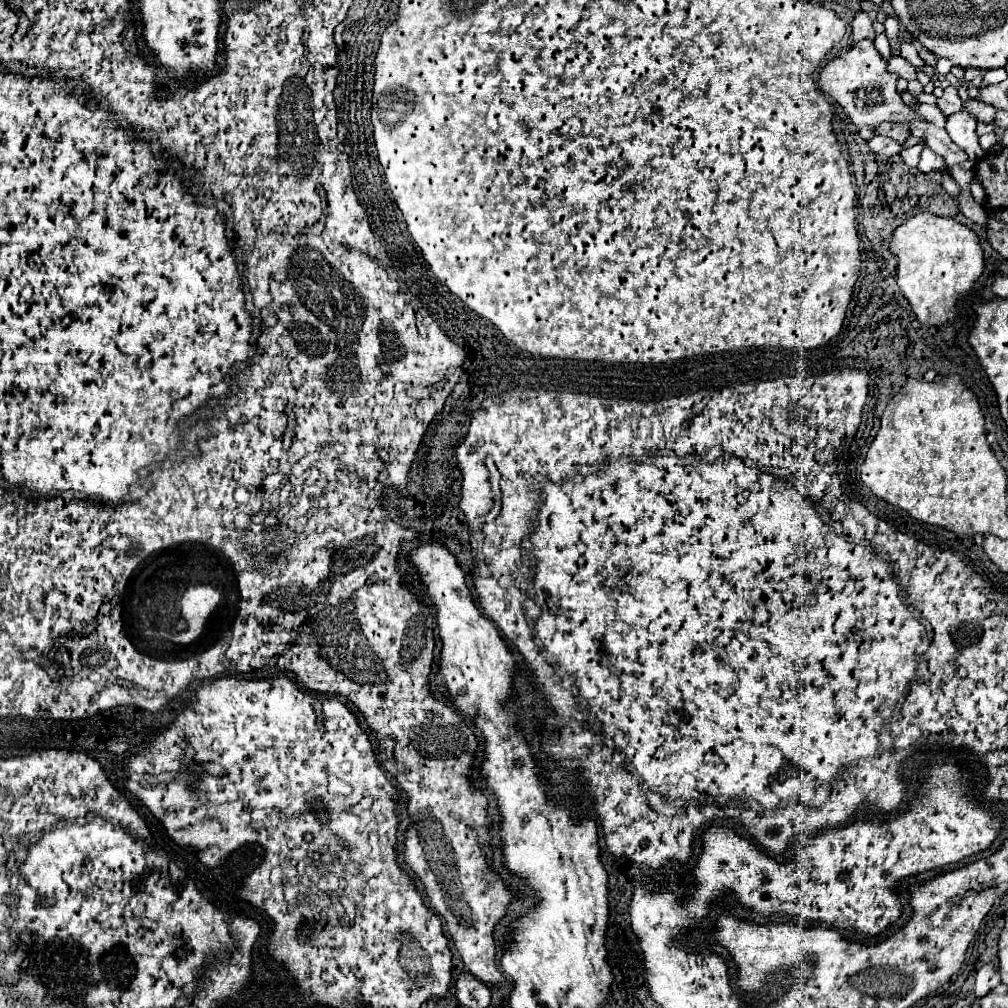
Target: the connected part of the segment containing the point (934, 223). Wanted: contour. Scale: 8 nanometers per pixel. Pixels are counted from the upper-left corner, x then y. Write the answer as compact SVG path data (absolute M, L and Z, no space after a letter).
M919 213L893 231L891 253L897 257L897 285L921 323L939 325L957 317L955 295L967 293L983 273L983 251L975 231L951 217Z

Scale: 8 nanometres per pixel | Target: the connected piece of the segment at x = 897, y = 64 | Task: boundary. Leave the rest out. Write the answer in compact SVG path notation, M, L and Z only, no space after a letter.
M891 55L887 69L889 69L889 73L895 73L897 77L901 77L905 81L913 81L917 75L915 67L909 61L905 61L901 55Z

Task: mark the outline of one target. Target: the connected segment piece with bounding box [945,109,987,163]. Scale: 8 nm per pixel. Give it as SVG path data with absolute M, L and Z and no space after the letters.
M961 109L959 113L947 117L947 133L953 143L957 143L961 149L967 151L969 161L977 163L986 156L986 152L980 147L976 135L977 117L971 115L967 109Z

